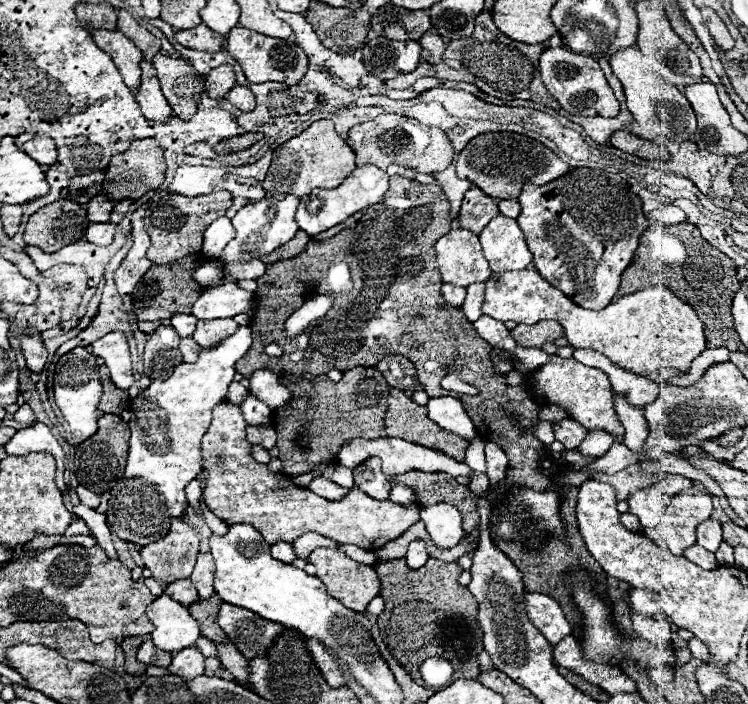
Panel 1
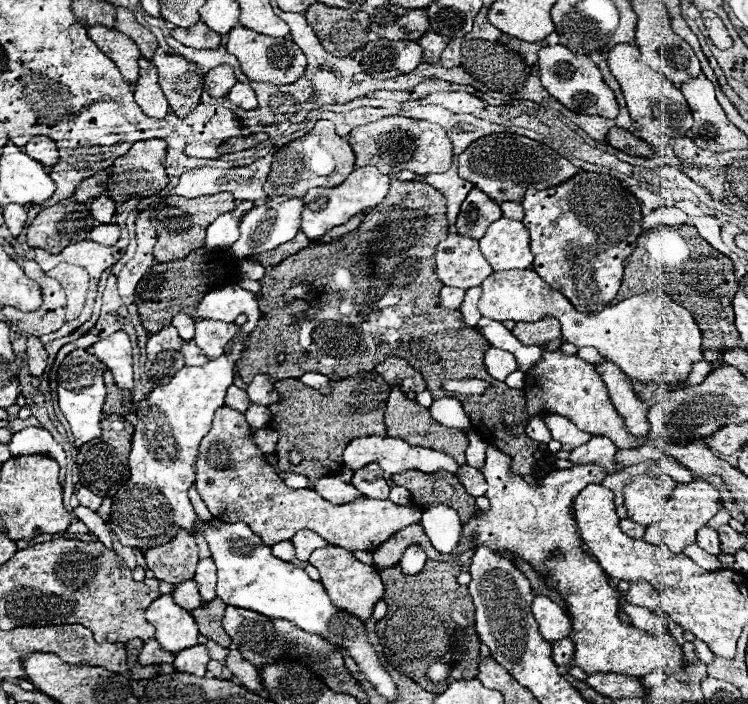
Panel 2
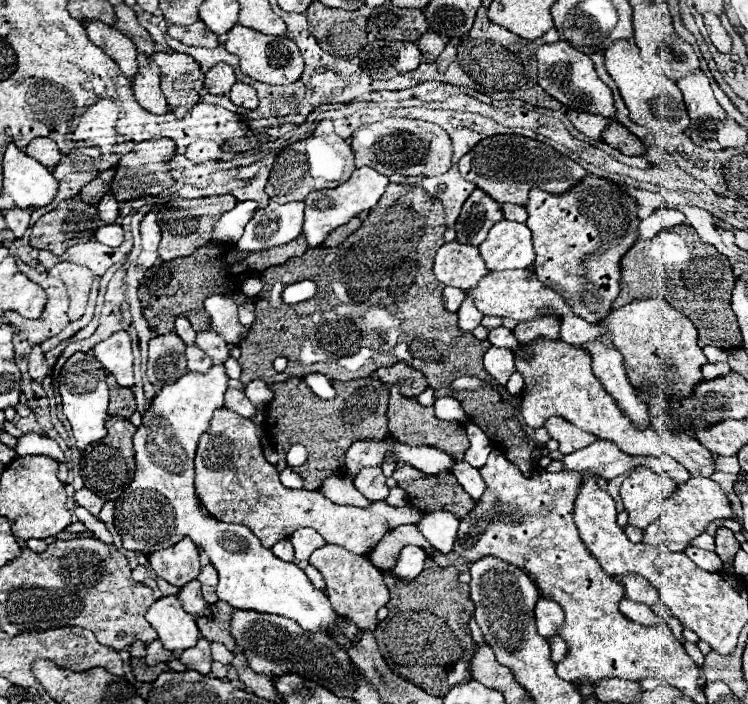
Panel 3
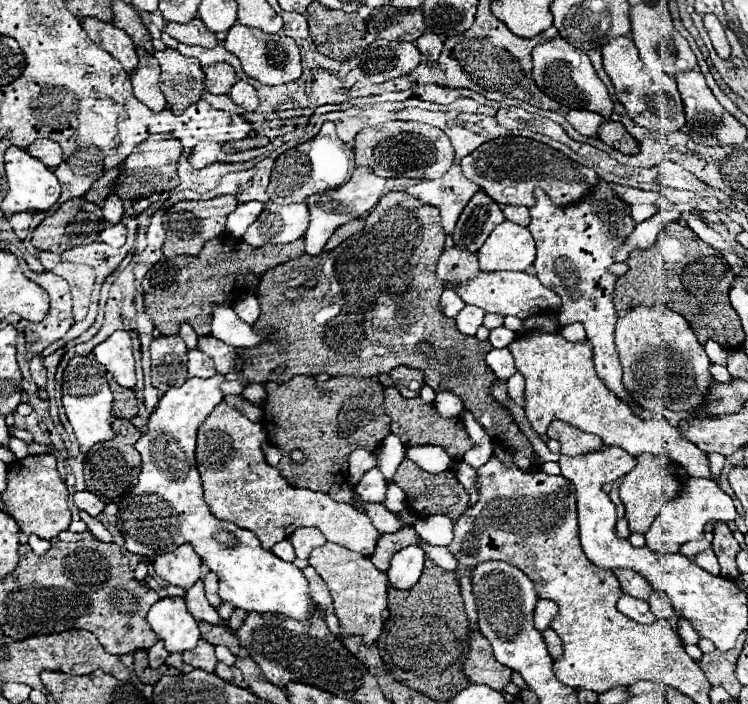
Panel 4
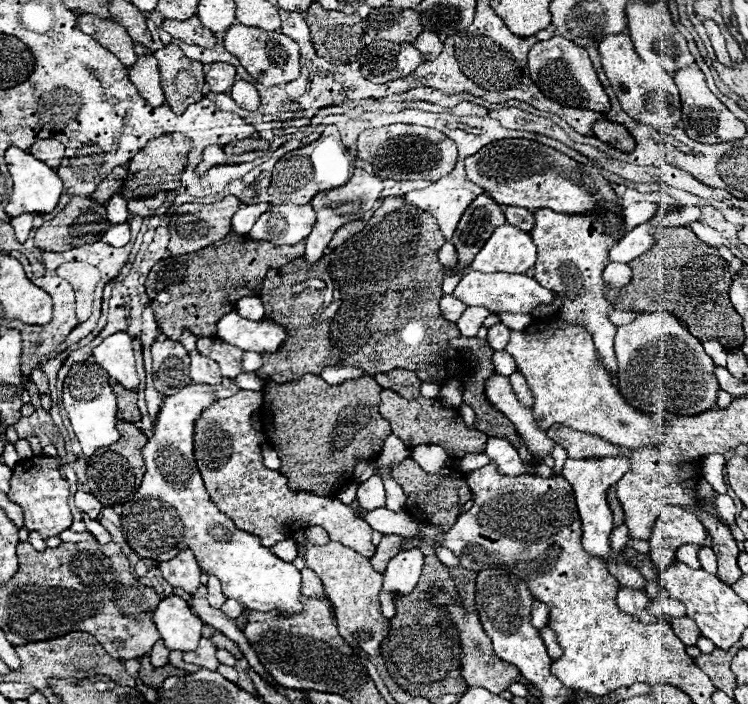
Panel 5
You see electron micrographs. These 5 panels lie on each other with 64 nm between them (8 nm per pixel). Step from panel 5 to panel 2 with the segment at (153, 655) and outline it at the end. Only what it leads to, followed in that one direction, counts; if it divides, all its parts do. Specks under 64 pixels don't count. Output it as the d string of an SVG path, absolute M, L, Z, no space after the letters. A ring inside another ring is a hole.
M152 638L152 640L146 640L140 656L138 656L140 664L144 666L150 666L150 664L170 664L174 660L174 654L172 652L166 652L160 648L160 644Z

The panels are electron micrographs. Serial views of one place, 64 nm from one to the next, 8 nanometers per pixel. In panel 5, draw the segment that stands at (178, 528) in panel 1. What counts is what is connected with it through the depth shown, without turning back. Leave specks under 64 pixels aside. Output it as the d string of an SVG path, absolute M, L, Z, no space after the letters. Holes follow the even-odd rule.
M182 550L176 558L172 558L168 562L160 562L158 570L170 586L182 588L188 594L196 592L196 588L200 586L202 572L200 572L196 558L190 550Z

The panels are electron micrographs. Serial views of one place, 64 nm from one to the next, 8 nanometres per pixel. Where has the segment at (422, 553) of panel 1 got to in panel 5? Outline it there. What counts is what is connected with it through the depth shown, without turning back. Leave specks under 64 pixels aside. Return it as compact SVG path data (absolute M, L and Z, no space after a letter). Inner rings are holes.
M420 548L400 552L388 562L388 568L382 574L384 576L384 586L382 586L382 592L380 592L382 614L387 619L396 614L394 598L396 596L406 596L416 588L420 572L422 572L422 564L424 564L424 558L422 558Z

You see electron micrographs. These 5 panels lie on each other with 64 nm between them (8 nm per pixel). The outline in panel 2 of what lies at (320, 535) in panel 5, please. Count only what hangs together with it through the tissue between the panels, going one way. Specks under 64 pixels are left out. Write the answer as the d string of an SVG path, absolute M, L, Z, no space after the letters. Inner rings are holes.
M300 530L296 532L296 536L292 538L292 544L295 548L295 557L301 561L307 561L310 554L316 550L316 548L324 548L328 546L328 542L324 538L320 538L316 532L312 530Z

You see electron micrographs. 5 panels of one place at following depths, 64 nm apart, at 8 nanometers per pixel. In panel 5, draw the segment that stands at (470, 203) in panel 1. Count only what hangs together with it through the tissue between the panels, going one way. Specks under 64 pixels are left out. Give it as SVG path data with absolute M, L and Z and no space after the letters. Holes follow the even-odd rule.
M480 194L464 212L452 238L460 264L468 266L476 252L480 252L480 248L488 242L488 236L492 236L500 224L506 224L504 212L490 196Z

